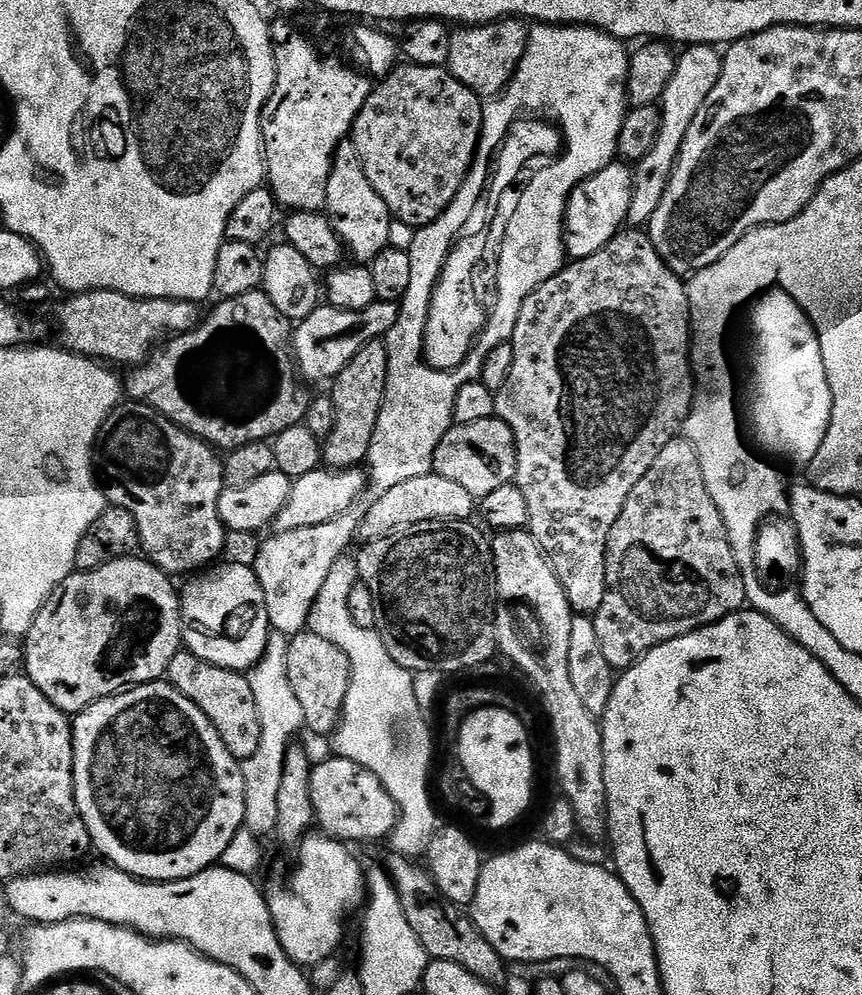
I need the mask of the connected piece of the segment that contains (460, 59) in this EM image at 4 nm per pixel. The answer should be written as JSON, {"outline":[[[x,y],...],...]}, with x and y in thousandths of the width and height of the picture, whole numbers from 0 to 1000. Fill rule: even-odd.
{"outline":[[[607,19],[574,20],[572,24],[534,26],[526,31],[522,42],[520,71],[550,94],[558,98],[574,98],[593,84],[601,66],[613,49],[615,28]]]}

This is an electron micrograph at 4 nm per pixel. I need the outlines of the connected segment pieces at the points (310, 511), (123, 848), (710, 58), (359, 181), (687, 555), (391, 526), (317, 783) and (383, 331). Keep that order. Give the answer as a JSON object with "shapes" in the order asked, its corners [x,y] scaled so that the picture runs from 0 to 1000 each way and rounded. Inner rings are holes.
{"shapes":[[[[379,468],[365,470],[360,476],[350,476],[339,483],[336,505],[323,517],[318,531],[320,535],[355,533],[392,521],[414,510],[413,502],[423,497],[427,479],[421,469],[384,471]]],[[[177,685],[160,687],[132,699],[124,699],[109,706],[100,715],[84,724],[84,753],[86,754],[86,798],[88,809],[100,826],[100,834],[107,843],[107,852],[116,855],[122,865],[131,872],[140,872],[162,884],[184,886],[188,884],[215,884],[231,876],[238,876],[254,865],[255,859],[271,846],[271,838],[284,831],[285,786],[282,785],[280,765],[267,758],[255,736],[247,730],[244,721],[230,711],[216,697],[211,697],[201,687]]],[[[799,44],[788,53],[782,74],[763,102],[768,115],[768,131],[763,131],[763,143],[759,143],[759,148],[754,150],[754,155],[749,155],[749,159],[739,161],[735,165],[735,199],[731,201],[727,220],[730,226],[747,227],[759,219],[759,211],[763,211],[768,203],[773,187],[777,187],[791,143],[796,143],[796,134],[800,132],[800,127],[805,127],[805,119],[810,119],[810,111],[814,111],[819,98],[824,98],[824,90],[833,86],[839,65],[836,49],[825,44]]],[[[406,139],[394,144],[387,155],[376,209],[382,223],[397,239],[410,262],[423,267],[430,266],[433,259],[451,248],[454,241],[450,240],[455,237],[457,226],[455,212],[448,203],[443,203],[443,199],[439,199],[439,191],[429,187],[429,179],[425,179],[425,171],[420,171],[420,159],[415,159],[415,151]]],[[[787,437],[773,444],[768,456],[759,460],[759,468],[749,472],[745,484],[731,492],[731,501],[726,501],[726,509],[722,509],[712,533],[708,533],[703,597],[689,620],[698,657],[703,657],[703,665],[708,665],[711,673],[727,673],[754,653],[824,629],[848,615],[860,614],[867,602],[861,573],[847,549],[838,517],[833,509],[828,509],[824,492],[819,492],[819,480],[814,480],[810,452],[805,452],[797,438]]],[[[498,476],[490,480],[476,480],[476,484],[466,484],[466,488],[452,488],[443,501],[430,504],[426,508],[427,516],[423,514],[418,520],[415,539],[419,544],[442,543],[458,535],[465,535],[481,527],[493,527],[500,523],[528,523],[549,522],[555,511],[553,499],[545,496],[531,484],[522,484],[522,480],[513,480],[505,476]]],[[[390,760],[385,764],[376,764],[365,769],[362,775],[362,815],[368,829],[372,828],[377,837],[392,844],[441,844],[454,841],[459,834],[459,826],[464,822],[464,814],[448,790],[429,774],[421,772],[415,766],[406,766],[401,762]]],[[[442,302],[425,308],[425,312],[392,312],[384,308],[367,310],[364,316],[347,323],[341,330],[336,350],[341,355],[341,366],[347,377],[357,384],[389,383],[390,377],[406,365],[411,356],[415,356],[415,352],[420,352],[420,348],[449,338],[463,315],[463,306]]]]}

